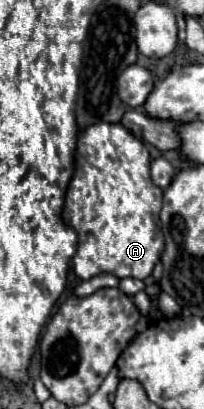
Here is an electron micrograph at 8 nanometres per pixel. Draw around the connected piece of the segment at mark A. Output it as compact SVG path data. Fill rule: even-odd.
M94 124L90 128L86 128L80 136L78 136L78 148L76 148L76 170L74 170L74 176L70 180L70 186L68 186L68 192L66 192L66 202L64 202L64 212L62 212L62 218L68 226L72 226L78 234L78 250L72 258L74 262L74 272L78 278L82 280L90 280L98 274L104 274L104 272L110 272L118 278L138 278L138 280L144 280L152 274L156 262L160 260L162 252L164 252L164 236L162 236L162 228L160 228L160 206L162 206L162 190L150 180L150 154L146 150L146 146L130 132L126 132L126 128L122 128L122 124Z

